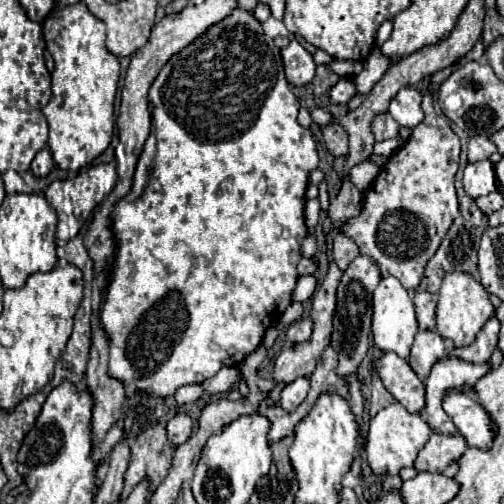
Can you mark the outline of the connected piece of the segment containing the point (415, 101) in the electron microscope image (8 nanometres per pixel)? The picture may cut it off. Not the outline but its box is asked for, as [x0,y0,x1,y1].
[388,86,424,128]

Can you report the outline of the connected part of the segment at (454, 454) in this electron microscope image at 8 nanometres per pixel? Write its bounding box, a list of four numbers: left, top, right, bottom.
[414,432,468,472]

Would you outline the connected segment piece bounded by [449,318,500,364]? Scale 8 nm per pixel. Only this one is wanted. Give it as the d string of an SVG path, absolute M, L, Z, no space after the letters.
M496 318L488 320L486 326L480 330L478 338L463 348L454 347L450 352L450 356L460 358L460 360L470 360L472 364L484 364L490 360L496 342L498 342L498 330L500 330L500 322Z

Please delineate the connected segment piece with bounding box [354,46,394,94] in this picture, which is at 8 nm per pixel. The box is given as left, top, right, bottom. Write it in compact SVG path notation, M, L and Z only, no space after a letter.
M376 46L376 48L370 52L370 56L364 60L362 72L354 78L358 94L370 92L372 86L382 78L382 74L388 70L388 66L390 66L392 62L394 62L394 60L386 60L386 56L382 56L382 52L378 52L378 46Z

